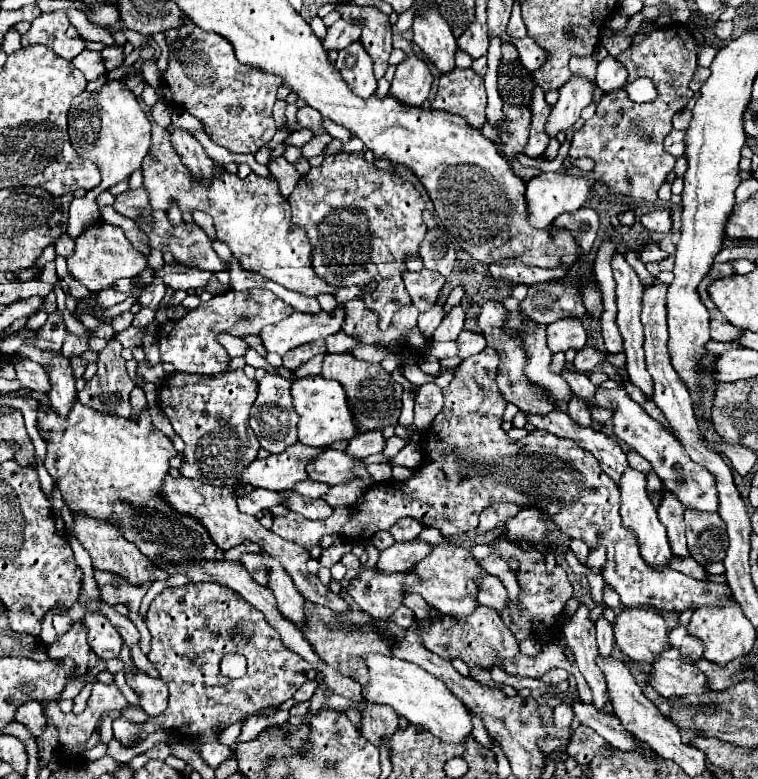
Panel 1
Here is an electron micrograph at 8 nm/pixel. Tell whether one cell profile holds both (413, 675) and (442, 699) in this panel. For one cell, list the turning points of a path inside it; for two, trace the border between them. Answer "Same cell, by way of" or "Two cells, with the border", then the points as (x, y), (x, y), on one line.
Same cell, by way of (423, 694)

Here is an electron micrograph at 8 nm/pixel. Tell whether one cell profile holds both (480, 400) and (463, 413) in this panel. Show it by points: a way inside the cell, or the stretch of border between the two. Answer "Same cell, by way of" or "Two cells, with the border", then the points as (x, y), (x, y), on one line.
Same cell, by way of (469, 404)

